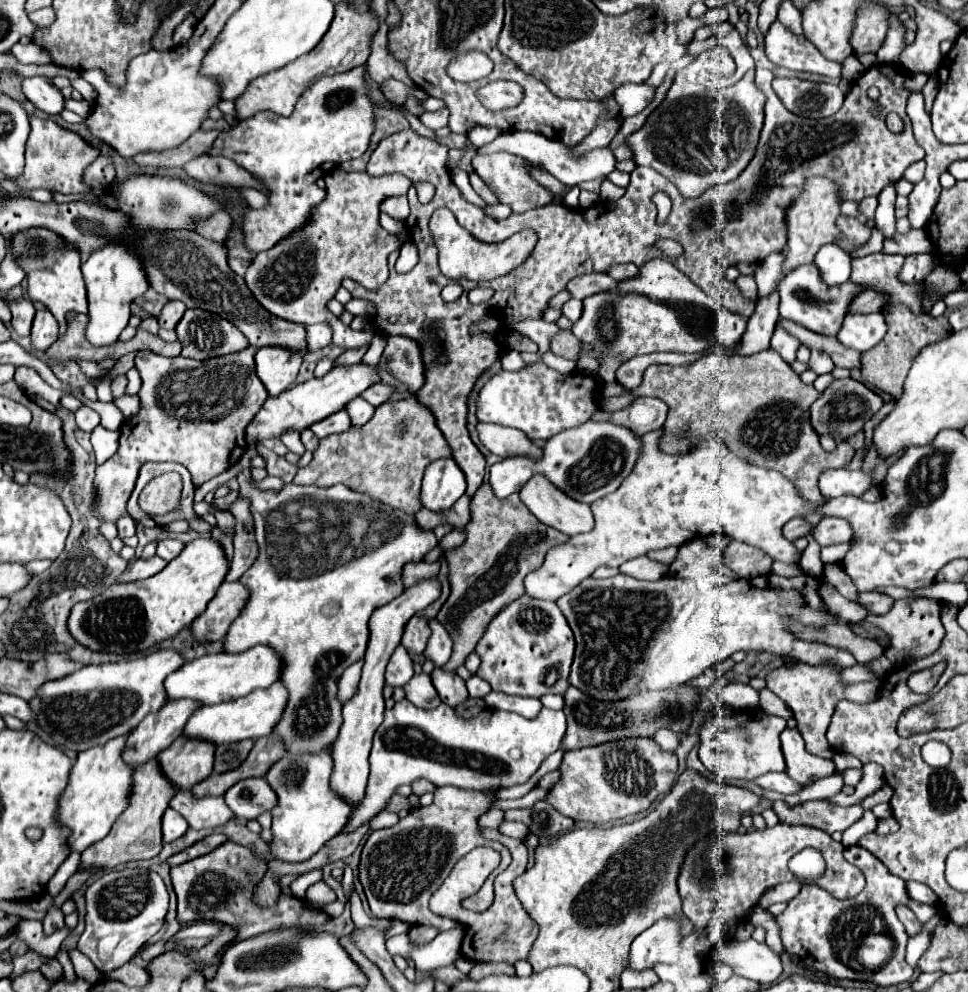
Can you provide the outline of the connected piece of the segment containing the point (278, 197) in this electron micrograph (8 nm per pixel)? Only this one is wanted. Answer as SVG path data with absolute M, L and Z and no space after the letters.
M356 67L340 75L320 77L298 97L296 107L288 117L262 111L230 131L220 133L206 155L232 159L264 185L268 197L268 205L262 209L244 207L244 247L252 253L266 251L294 229L300 229L306 223L310 209L326 197L326 191L316 185L316 179L342 161L360 157L368 147L372 131L372 101L366 91L364 67Z

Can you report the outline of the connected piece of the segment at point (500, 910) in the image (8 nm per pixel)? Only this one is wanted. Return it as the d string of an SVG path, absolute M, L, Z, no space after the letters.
M480 829L482 837L486 839L496 839L502 845L506 845L512 853L512 863L510 867L496 879L496 901L490 909L486 909L484 913L474 913L474 911L466 911L466 917L458 917L458 923L466 925L464 929L464 939L462 939L462 955L474 963L510 963L514 965L516 961L522 961L528 957L528 951L538 935L538 925L534 923L532 917L528 917L528 913L524 911L524 907L520 905L520 901L514 895L512 889L512 879L516 879L518 875L522 875L526 871L526 863L528 863L528 851L524 841L520 839L512 839L506 837L502 833L498 833L496 829Z

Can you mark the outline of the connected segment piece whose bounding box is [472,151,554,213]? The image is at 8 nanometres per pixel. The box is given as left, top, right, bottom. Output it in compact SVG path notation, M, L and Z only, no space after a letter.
M502 151L500 153L476 153L472 159L472 167L484 179L484 183L496 193L500 203L506 203L512 207L512 213L524 213L528 209L544 207L554 201L554 195L546 193L546 189L542 189L542 185L538 185L538 181L532 179L530 169L528 169L532 167L530 161L524 161L518 155L510 155Z

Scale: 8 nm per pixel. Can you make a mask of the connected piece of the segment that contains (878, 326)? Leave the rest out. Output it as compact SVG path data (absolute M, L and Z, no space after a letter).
M882 313L850 315L844 319L842 329L838 331L836 337L848 349L864 353L864 351L872 349L874 345L878 345L884 339L886 331L888 331L888 327L886 327Z

